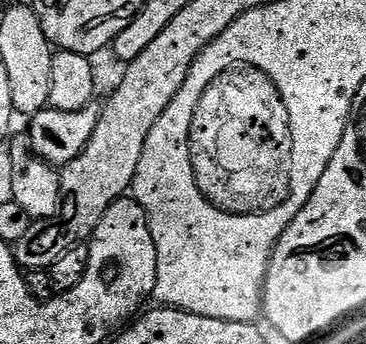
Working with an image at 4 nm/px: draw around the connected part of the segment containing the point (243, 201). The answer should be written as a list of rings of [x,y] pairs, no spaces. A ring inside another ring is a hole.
[[[254,67],[229,68],[207,85],[192,114],[188,135],[192,172],[196,184],[209,203],[233,215],[251,215],[281,205],[290,193],[291,181],[290,114],[276,85]]]

